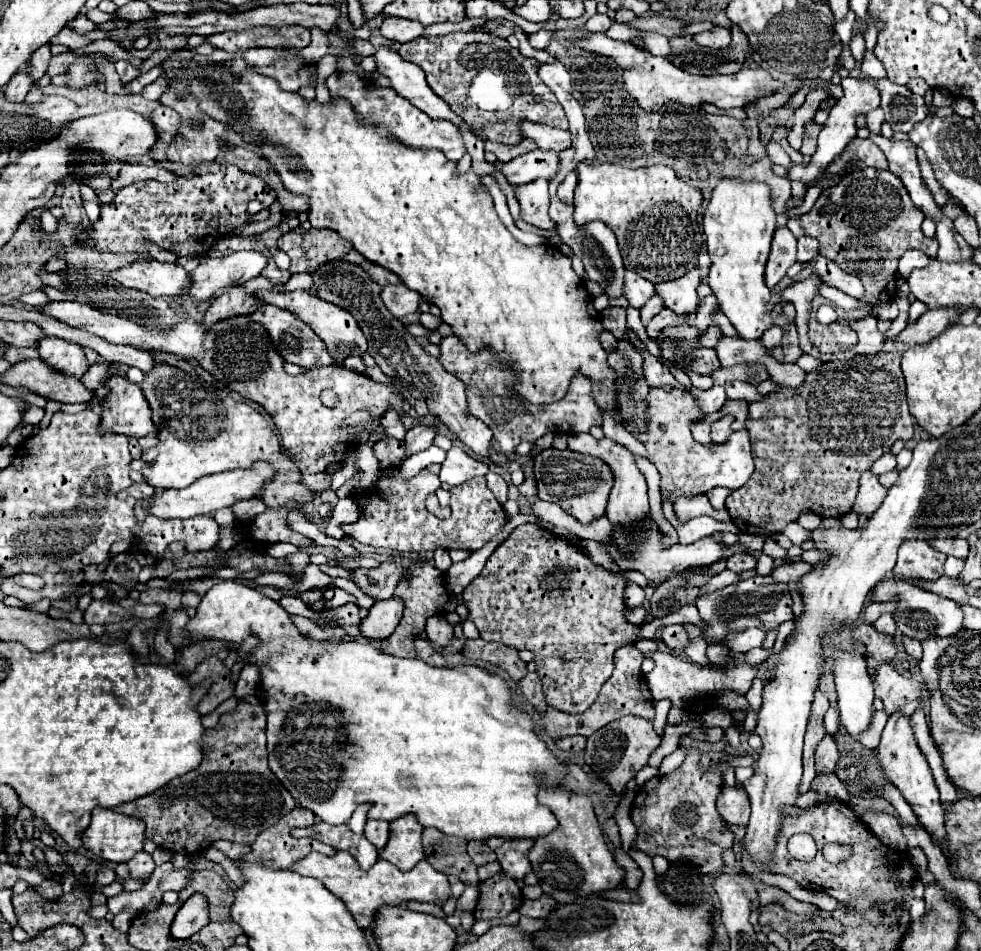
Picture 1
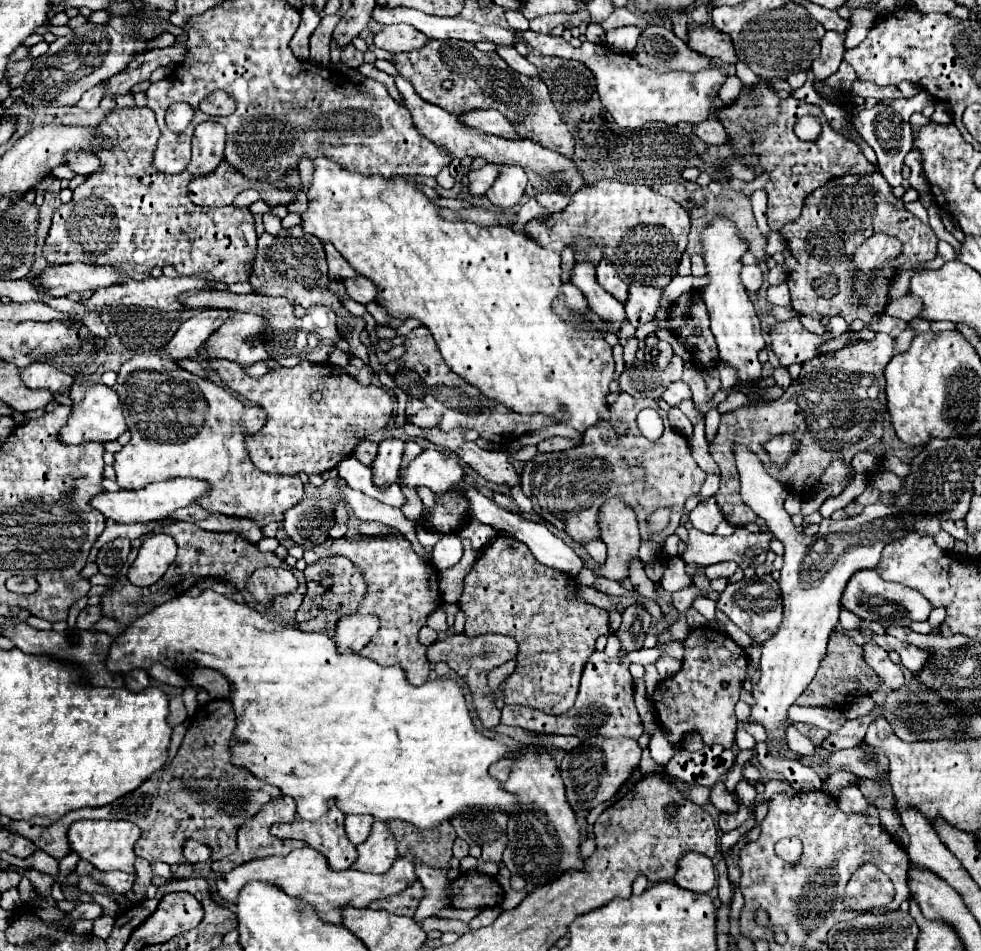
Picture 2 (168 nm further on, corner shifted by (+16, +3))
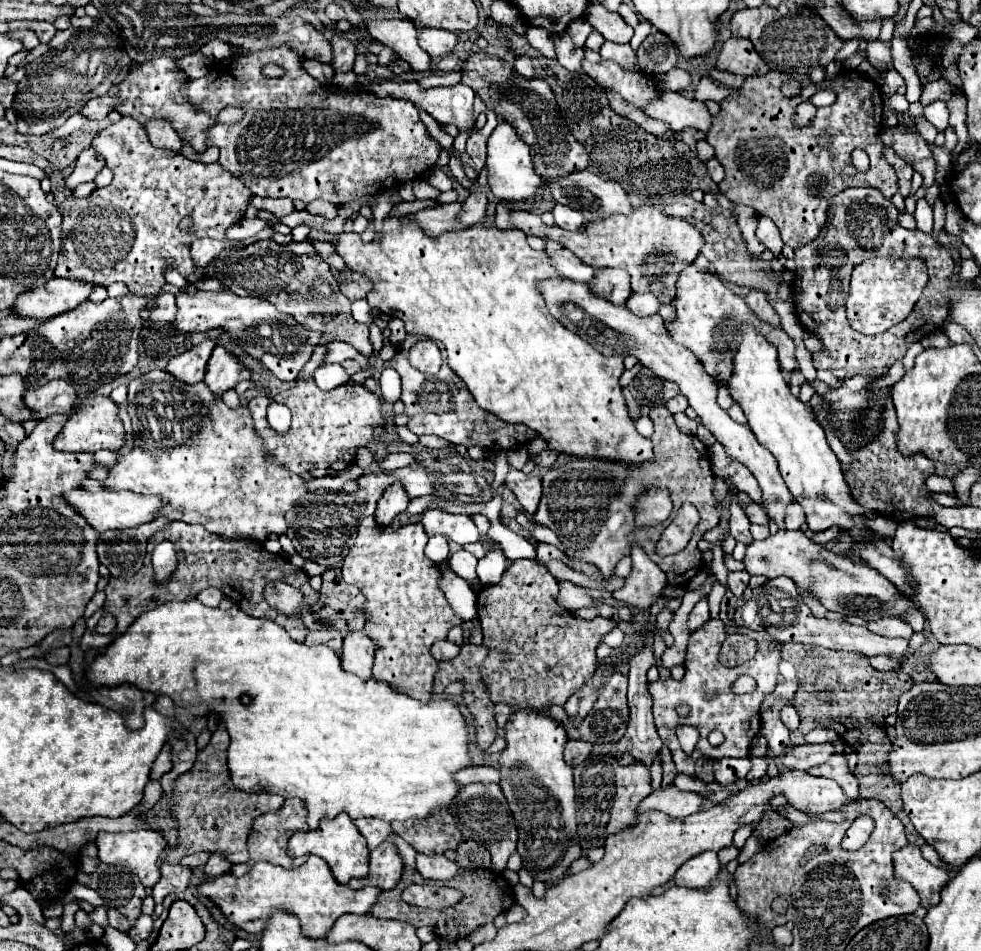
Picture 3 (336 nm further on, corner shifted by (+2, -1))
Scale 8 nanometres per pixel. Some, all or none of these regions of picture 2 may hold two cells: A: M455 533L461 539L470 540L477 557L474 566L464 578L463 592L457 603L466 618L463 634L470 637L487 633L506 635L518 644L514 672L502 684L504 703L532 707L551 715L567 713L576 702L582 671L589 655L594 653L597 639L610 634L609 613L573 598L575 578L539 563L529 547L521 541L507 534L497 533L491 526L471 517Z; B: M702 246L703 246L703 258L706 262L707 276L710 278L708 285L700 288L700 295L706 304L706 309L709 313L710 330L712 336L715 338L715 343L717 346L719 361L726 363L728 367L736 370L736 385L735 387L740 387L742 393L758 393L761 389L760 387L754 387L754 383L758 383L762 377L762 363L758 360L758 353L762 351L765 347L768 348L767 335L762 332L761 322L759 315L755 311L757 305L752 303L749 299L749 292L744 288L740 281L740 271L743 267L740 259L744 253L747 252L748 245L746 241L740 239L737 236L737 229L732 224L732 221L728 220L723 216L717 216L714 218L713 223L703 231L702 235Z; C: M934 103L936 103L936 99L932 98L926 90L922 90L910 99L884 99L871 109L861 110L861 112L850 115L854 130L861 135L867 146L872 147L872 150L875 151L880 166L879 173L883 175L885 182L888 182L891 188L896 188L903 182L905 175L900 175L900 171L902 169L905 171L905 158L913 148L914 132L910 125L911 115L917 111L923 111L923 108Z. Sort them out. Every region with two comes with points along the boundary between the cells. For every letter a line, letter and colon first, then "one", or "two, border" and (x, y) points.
A: two, border (498, 533), (487, 545), (478, 557)
B: one
C: one

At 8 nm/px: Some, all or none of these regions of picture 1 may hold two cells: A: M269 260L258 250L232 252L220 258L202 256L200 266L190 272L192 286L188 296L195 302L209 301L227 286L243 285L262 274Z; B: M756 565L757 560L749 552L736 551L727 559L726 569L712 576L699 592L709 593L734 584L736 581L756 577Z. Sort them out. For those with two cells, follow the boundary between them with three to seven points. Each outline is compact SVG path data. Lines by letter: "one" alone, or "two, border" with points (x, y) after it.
A: one
B: two, border (754, 567), (738, 572), (726, 569)

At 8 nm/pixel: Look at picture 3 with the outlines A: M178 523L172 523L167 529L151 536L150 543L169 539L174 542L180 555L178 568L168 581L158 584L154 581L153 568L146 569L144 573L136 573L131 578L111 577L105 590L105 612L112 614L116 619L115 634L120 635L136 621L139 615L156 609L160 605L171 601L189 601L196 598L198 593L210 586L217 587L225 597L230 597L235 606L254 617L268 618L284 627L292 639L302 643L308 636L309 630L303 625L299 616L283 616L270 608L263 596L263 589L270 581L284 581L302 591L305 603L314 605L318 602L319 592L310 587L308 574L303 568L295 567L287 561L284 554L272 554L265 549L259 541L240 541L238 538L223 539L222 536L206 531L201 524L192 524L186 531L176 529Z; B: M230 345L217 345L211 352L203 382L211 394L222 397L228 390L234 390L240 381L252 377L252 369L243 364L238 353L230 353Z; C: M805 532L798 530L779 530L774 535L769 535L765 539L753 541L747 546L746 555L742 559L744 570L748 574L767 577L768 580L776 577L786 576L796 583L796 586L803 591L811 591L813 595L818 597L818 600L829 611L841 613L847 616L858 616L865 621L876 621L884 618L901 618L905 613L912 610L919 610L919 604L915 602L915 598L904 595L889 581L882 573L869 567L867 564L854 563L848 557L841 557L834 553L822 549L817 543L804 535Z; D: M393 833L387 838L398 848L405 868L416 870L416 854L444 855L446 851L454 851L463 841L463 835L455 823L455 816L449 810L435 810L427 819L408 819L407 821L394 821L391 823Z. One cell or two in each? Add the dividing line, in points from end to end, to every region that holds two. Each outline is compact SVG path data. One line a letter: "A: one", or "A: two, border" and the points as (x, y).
A: one
B: one
C: one
D: two, border (393, 832), (401, 836), (417, 852)

